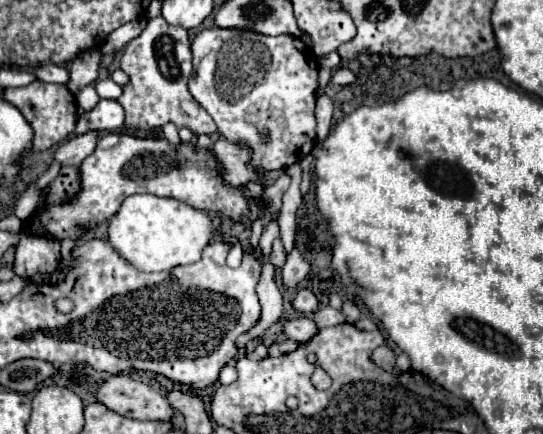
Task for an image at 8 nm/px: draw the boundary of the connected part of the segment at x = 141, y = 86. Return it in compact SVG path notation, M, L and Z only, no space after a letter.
M162 16L148 20L142 34L126 46L120 58L120 70L128 76L128 82L122 86L122 96L118 102L126 112L124 124L128 128L156 134L164 124L172 122L176 128L188 128L194 136L216 134L214 120L188 92L188 80L192 78L190 58L186 28L172 26Z

